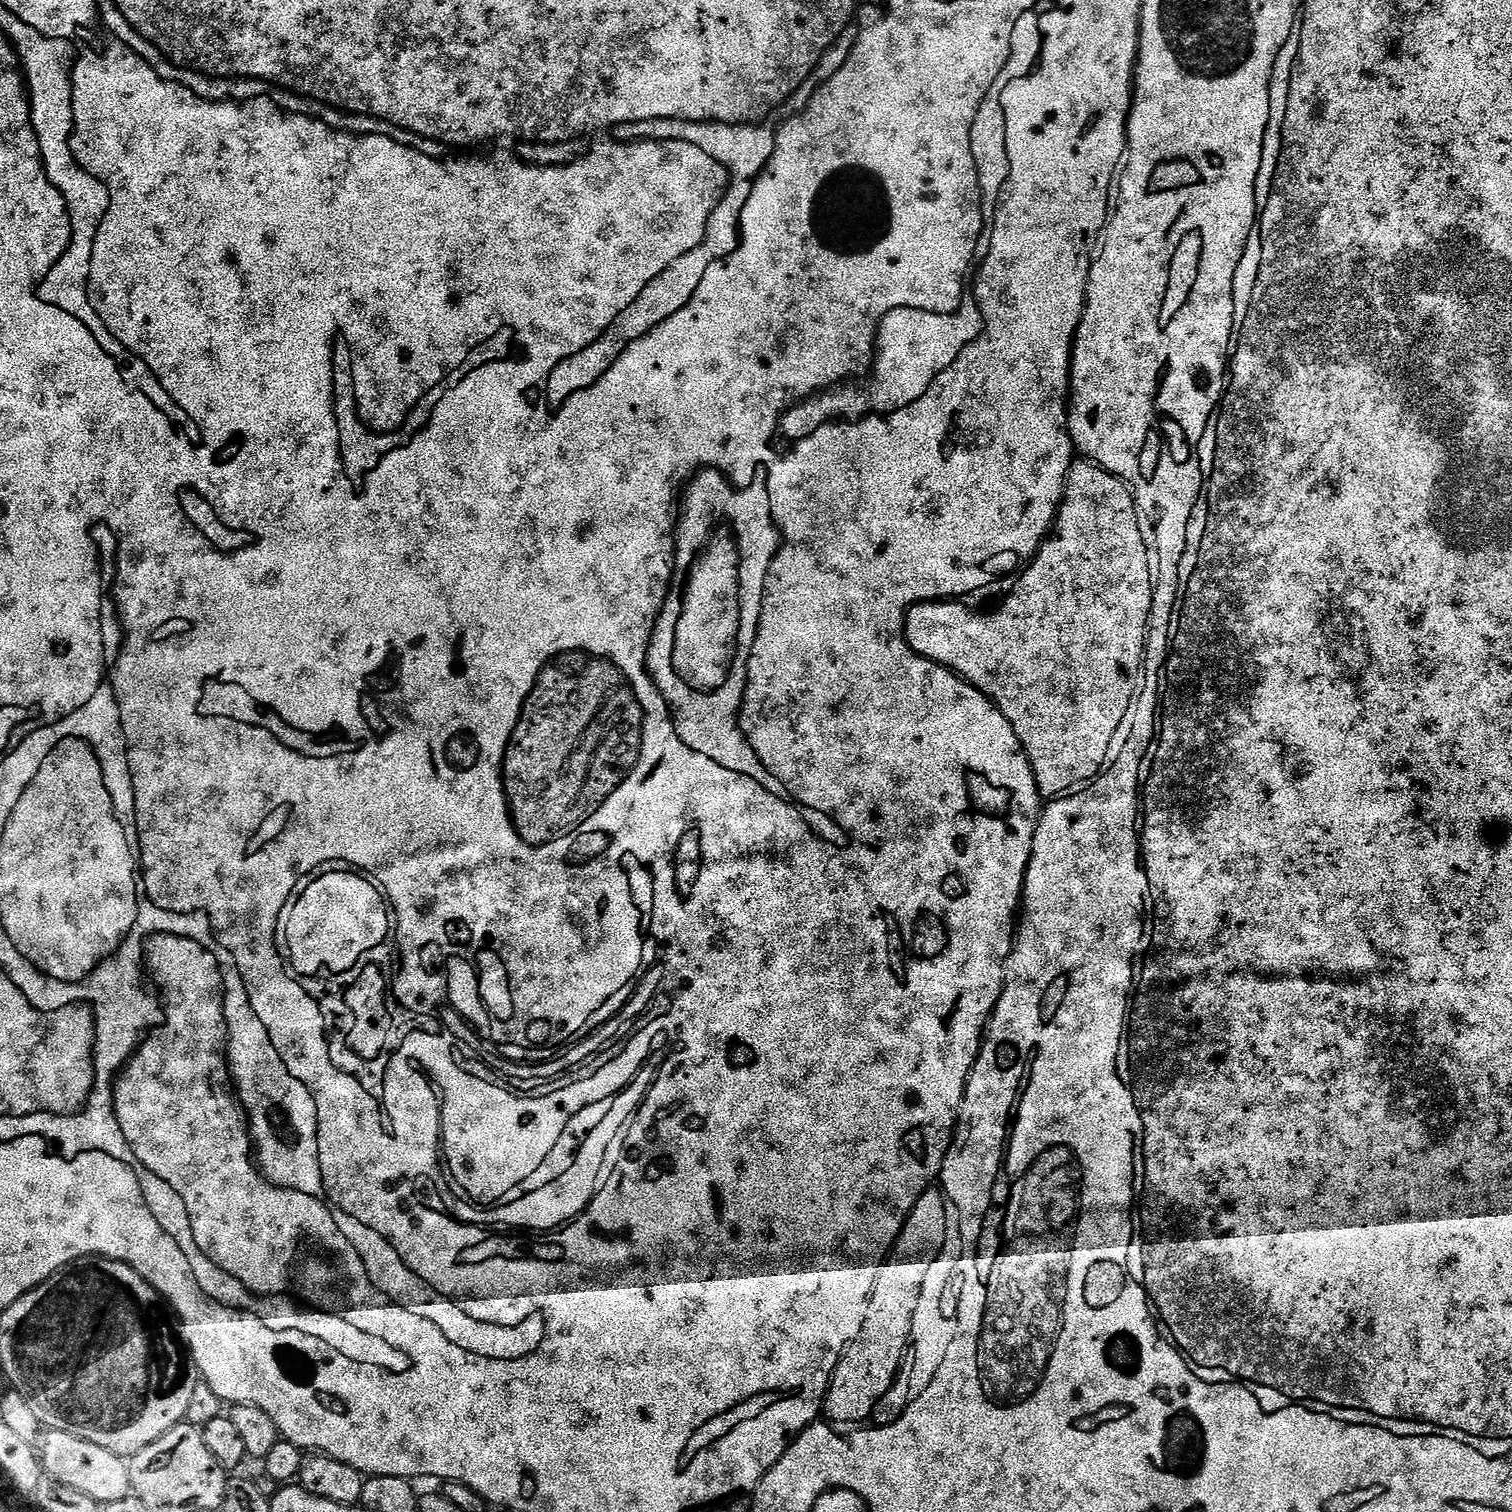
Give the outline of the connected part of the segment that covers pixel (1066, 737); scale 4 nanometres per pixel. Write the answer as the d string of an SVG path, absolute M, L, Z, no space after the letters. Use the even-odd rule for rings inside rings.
M1087 458L1077 459L1068 471L1068 481L1064 484L1064 499L1060 502L1060 511L1056 514L1056 522L1048 539L1041 543L1035 556L1027 561L1026 567L1015 577L1016 585L1009 590L1008 597L993 612L975 612L974 609L967 608L964 602L953 602L944 598L939 602L927 600L924 604L913 604L904 617L905 641L913 652L920 655L920 659L932 660L941 668L949 668L953 674L963 677L965 682L974 685L976 691L991 700L994 707L1002 710L1006 722L1014 726L1014 734L1018 734L1018 742L1028 755L1040 795L1048 802L1082 791L1100 775L1105 763L1108 762L1106 760L1112 742L1119 732L1121 735L1121 728L1129 719L1138 696L1138 685L1142 680L1142 669L1146 659L1146 641L1154 591L1154 560L1150 555L1149 541L1148 544L1144 541L1144 528L1140 525L1140 519L1142 516L1137 509L1132 490L1124 481Z

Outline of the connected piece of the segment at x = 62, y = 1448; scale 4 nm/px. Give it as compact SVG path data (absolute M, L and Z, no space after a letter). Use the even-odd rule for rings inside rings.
M48 1430L43 1433L38 1455L43 1471L47 1475L62 1486L68 1486L81 1494L89 1495L100 1505L113 1504L132 1495L128 1460L106 1450L106 1446L94 1446L94 1442L74 1438L74 1434Z

